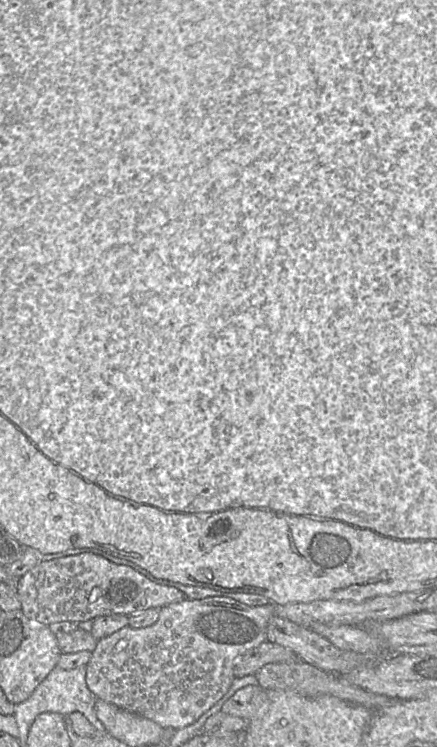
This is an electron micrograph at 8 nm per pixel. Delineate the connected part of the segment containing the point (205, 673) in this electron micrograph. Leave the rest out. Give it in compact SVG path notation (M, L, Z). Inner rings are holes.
M209 596L203 599L184 599L161 608L158 620L149 626L132 628L129 625L98 640L91 658L87 663L86 684L95 696L110 702L119 708L136 713L153 720L164 728L180 729L198 720L207 710L214 706L228 692L235 679L233 669L239 657L267 640L269 620L275 615L275 606L269 602L262 606L249 606L229 596Z

